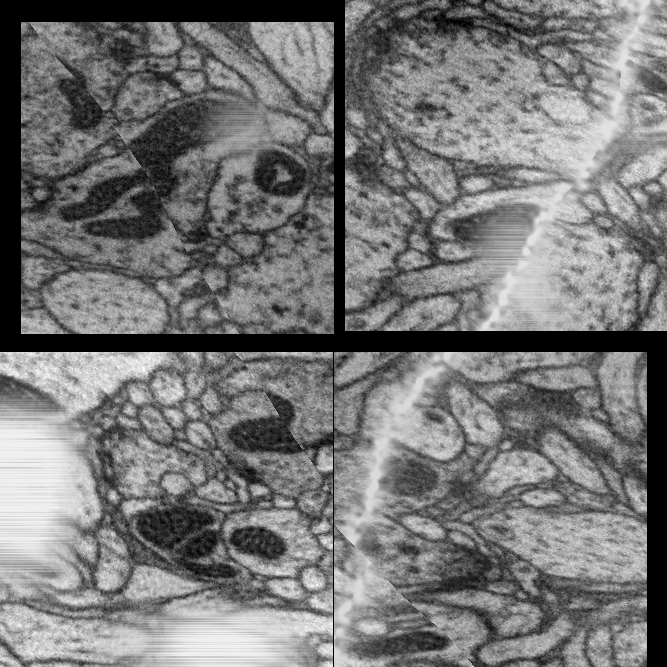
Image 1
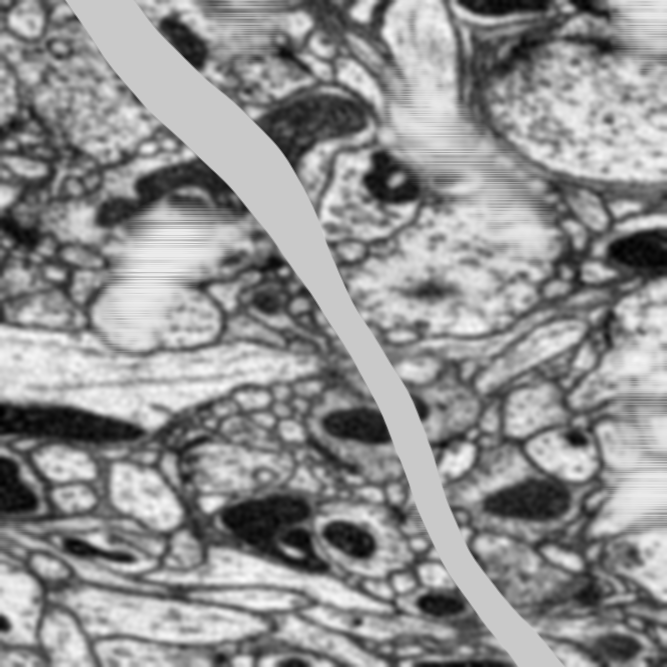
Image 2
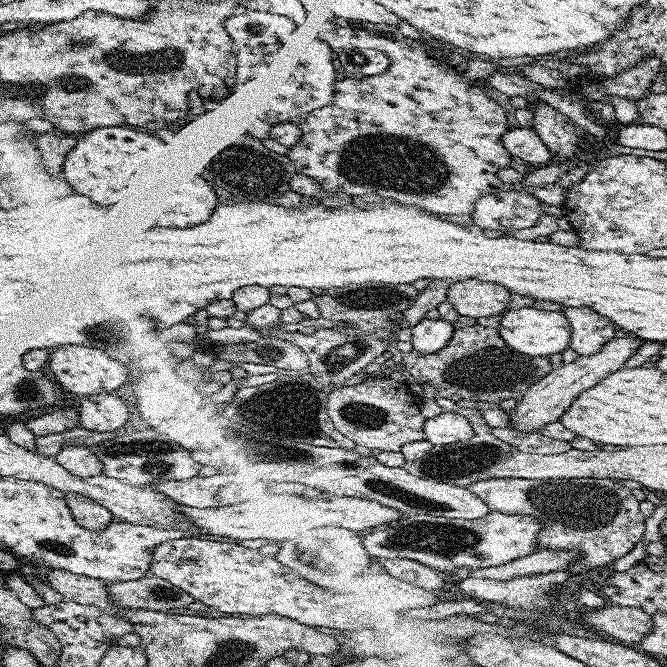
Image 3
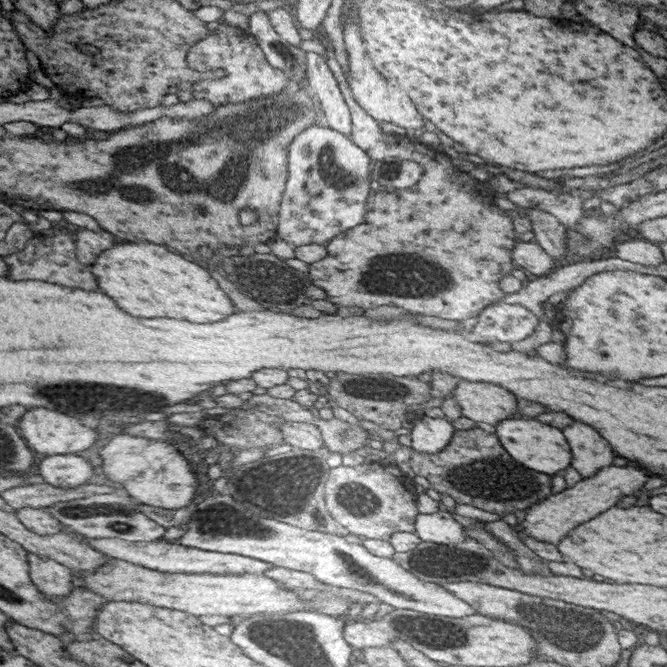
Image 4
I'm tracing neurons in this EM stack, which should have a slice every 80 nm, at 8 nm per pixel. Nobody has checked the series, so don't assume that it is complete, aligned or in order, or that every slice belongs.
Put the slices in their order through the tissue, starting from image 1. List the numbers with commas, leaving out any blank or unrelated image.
1, 2, 4, 3

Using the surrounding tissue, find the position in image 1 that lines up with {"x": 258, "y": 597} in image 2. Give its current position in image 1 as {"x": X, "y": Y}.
{"x": 173, "y": 611}

